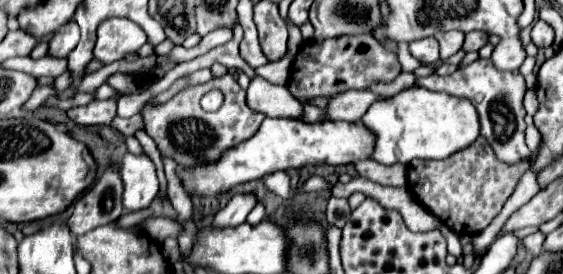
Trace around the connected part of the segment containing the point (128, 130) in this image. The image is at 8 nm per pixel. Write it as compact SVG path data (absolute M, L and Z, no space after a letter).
M140 114L132 116L132 118L120 118L120 116L114 116L114 120L110 122L110 126L118 132L122 132L124 136L132 136L138 128L142 128L142 120L140 120Z

